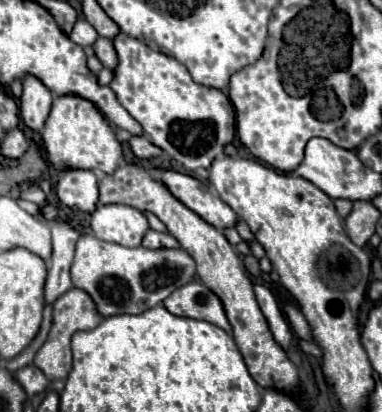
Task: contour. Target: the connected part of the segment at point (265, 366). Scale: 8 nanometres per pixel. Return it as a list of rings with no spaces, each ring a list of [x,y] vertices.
[[[136,163],[120,165],[112,175],[106,175],[100,181],[100,205],[108,205],[108,203],[124,203],[144,213],[154,213],[168,227],[168,231],[178,239],[180,247],[196,261],[196,273],[200,281],[206,283],[206,287],[210,287],[222,299],[226,307],[226,315],[234,329],[236,345],[246,361],[252,379],[260,387],[276,387],[282,391],[298,389],[298,381],[300,381],[298,369],[288,359],[288,355],[274,343],[268,323],[256,303],[254,289],[252,289],[254,285],[246,275],[242,257],[234,251],[234,247],[228,243],[222,231],[216,231],[216,227],[212,227],[194,211],[190,211],[182,201],[178,201],[168,191],[168,187],[162,181],[152,177],[142,165]]]

